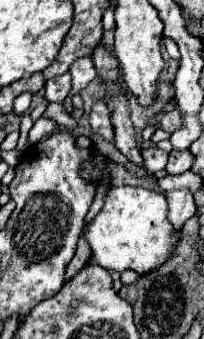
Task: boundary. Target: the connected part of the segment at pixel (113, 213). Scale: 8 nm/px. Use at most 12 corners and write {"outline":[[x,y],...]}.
{"outline":[[110,188],[84,238],[106,270],[156,270],[180,236],[166,198]]}

